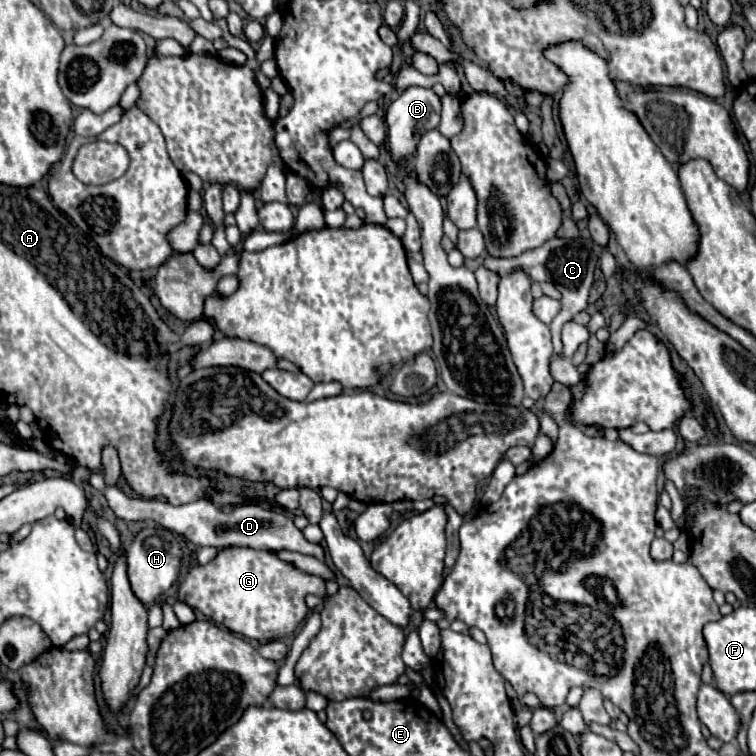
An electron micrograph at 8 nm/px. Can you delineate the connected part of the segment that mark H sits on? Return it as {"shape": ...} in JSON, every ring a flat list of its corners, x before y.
{"shape":[[148,527,142,529,134,541,126,547,126,563,128,563,128,579,134,595,146,603,156,603,178,579,182,567,182,547,178,537,164,527]]}

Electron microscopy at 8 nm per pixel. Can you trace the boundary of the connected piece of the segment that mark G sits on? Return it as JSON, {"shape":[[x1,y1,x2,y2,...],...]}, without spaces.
{"shape":[[226,547,206,565,194,565,180,585,180,599,202,611,214,623,228,627,248,639,270,641,294,633,308,615,304,597,314,593,326,595,324,579,308,575,292,563,284,563,272,551,256,551,250,547]]}

